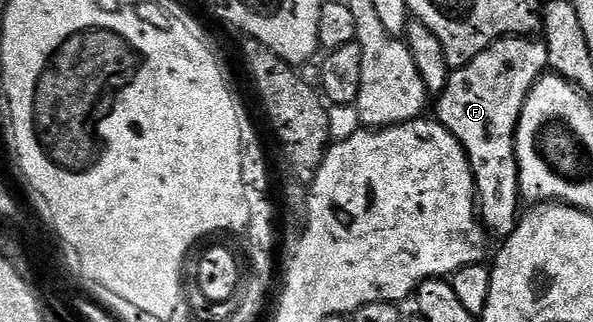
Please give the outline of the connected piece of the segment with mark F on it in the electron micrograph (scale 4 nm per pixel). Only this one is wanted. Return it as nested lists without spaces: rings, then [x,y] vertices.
[[[509,37],[497,39],[478,57],[464,67],[457,67],[449,74],[446,89],[435,100],[435,118],[462,144],[472,166],[476,182],[478,214],[485,231],[493,240],[503,241],[514,233],[522,211],[520,197],[520,170],[516,160],[516,130],[526,105],[526,97],[540,76],[549,70],[548,45],[536,37]]]

